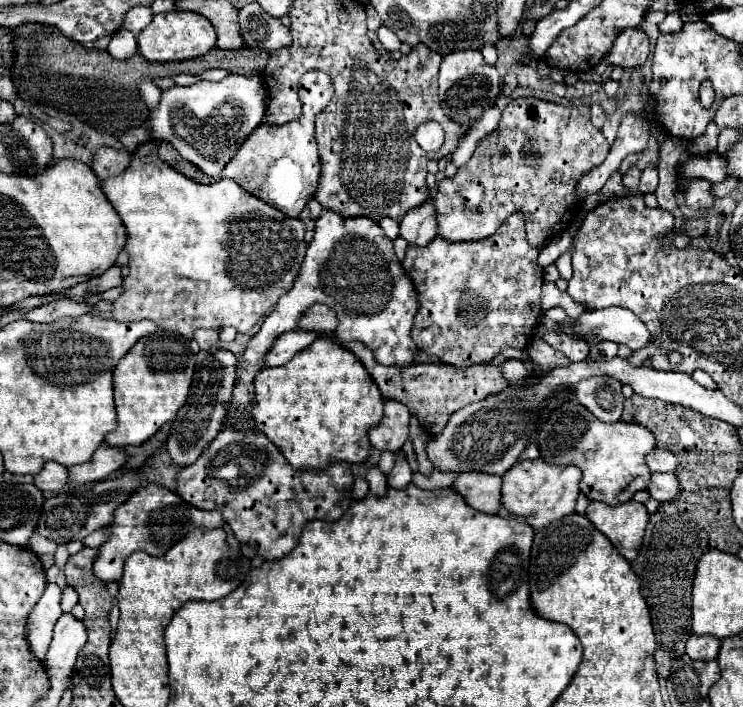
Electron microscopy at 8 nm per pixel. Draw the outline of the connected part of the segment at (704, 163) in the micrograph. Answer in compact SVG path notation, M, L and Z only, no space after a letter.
M721 154L707 156L693 156L681 166L681 174L687 178L707 178L709 182L723 182L727 178L727 158Z

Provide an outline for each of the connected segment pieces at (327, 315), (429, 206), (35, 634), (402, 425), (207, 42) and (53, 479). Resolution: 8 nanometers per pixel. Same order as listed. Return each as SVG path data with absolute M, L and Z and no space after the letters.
M313 304L301 318L297 324L301 330L309 330L309 332L321 332L321 334L333 334L335 326L337 326L337 318L335 312L329 306L323 304Z
M433 200L423 202L415 206L415 210L409 210L405 214L405 218L401 220L399 236L417 246L427 246L437 236L437 214Z
M49 584L39 598L37 606L29 614L29 644L33 654L43 660L51 642L51 630L57 618L63 614L61 610L61 588L57 584Z
M385 400L385 412L377 426L369 430L371 446L377 450L399 450L409 436L409 408L397 400Z
M165 12L165 14L155 14L151 24L137 36L137 46L139 54L147 58L149 62L175 62L175 60L189 60L189 58L199 58L207 54L215 46L215 30L213 24L197 14L197 12Z
M47 462L39 474L35 474L35 486L43 492L61 492L67 484L67 468L59 462Z

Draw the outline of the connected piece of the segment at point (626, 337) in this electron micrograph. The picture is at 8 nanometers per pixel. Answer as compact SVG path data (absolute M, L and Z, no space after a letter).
M609 306L601 310L583 312L571 326L577 338L603 338L617 344L627 344L631 350L639 350L649 342L649 330L627 308Z

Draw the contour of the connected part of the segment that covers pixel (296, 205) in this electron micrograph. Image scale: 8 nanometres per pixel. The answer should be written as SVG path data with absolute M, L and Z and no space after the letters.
M307 72L299 80L299 98L302 114L299 120L273 126L259 124L253 134L237 150L235 158L221 172L223 178L235 180L243 190L261 198L269 206L275 206L291 218L299 218L305 204L315 196L321 174L319 146L315 140L315 116L329 104L333 96L333 82L323 72Z

